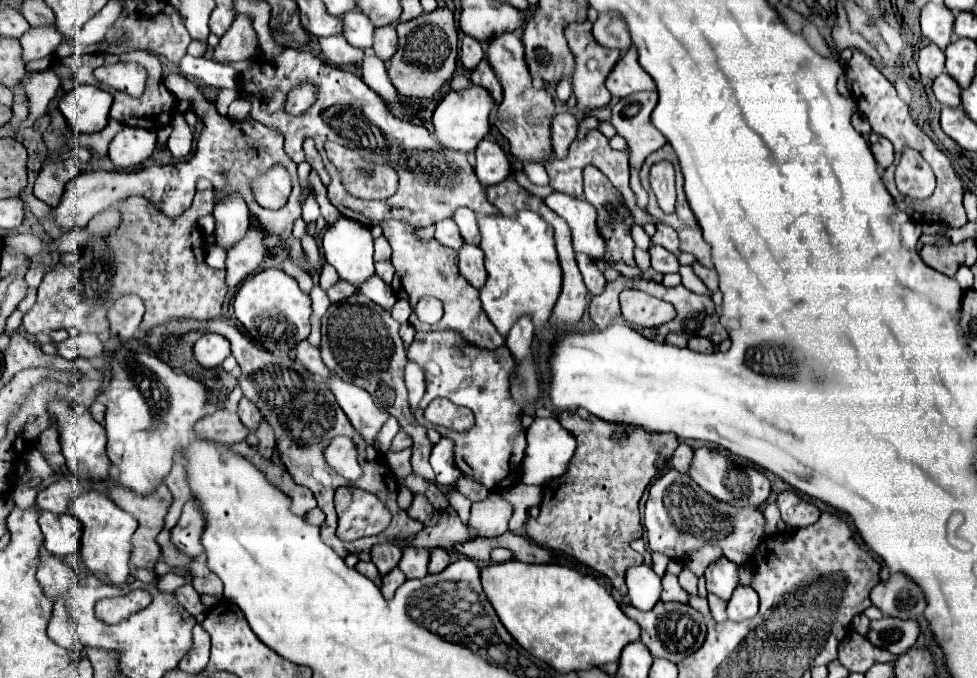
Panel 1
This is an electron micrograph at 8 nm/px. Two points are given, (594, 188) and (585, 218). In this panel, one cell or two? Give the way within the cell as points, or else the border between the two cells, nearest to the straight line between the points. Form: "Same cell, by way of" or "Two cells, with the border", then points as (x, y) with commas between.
Two cells, with the border (583, 197), (597, 211), (597, 230), (605, 241), (607, 256)

